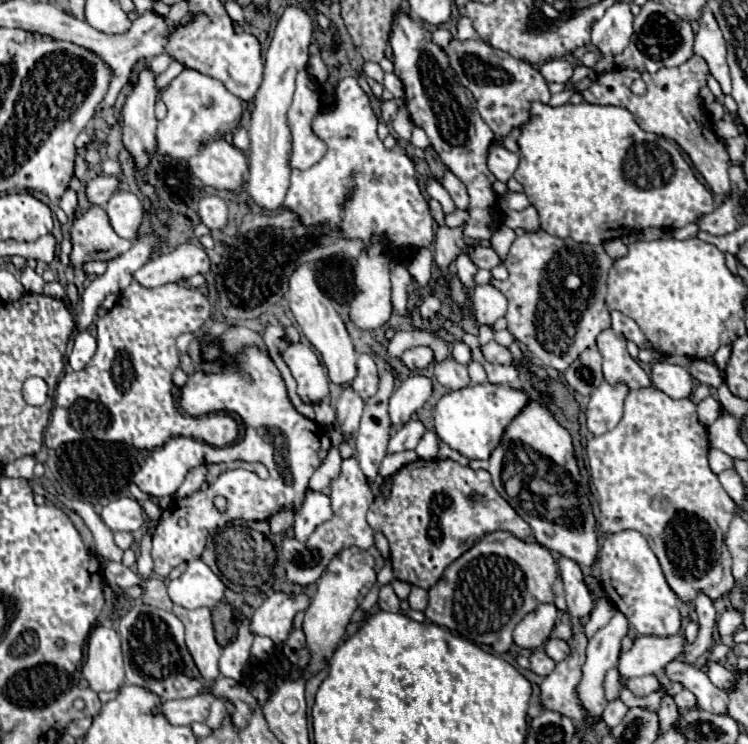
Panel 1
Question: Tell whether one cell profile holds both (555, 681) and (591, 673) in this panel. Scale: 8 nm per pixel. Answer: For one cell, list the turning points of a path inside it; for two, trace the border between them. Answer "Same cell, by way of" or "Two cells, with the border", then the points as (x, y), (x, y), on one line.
Two cells, with the border (589, 639), (585, 651), (586, 659), (582, 666), (582, 679), (578, 686), (576, 686), (578, 702), (588, 715)

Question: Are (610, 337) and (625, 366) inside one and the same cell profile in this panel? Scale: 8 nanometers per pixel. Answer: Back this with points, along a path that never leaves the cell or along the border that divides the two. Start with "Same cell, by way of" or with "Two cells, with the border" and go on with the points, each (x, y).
Same cell, by way of (616, 353)

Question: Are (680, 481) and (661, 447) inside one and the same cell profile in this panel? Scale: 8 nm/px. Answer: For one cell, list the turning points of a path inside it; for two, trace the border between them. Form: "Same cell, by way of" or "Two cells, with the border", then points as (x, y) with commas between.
Same cell, by way of (673, 464)

